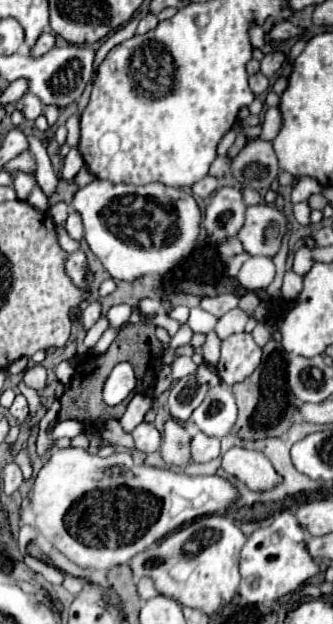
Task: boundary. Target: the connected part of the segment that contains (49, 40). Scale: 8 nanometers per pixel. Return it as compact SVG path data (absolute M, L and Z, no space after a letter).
M45 31L45 33L37 39L35 47L31 49L31 55L33 55L33 57L39 57L39 55L47 53L47 51L53 49L53 47L55 47L55 35L51 35L49 31Z

